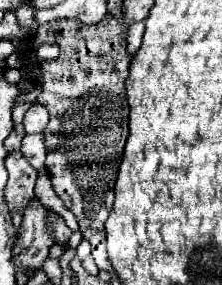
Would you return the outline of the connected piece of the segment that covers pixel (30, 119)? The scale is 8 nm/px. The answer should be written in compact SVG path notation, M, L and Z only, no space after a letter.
M35 103L27 113L25 113L25 133L39 133L47 127L47 121L49 121L49 113L43 105Z

